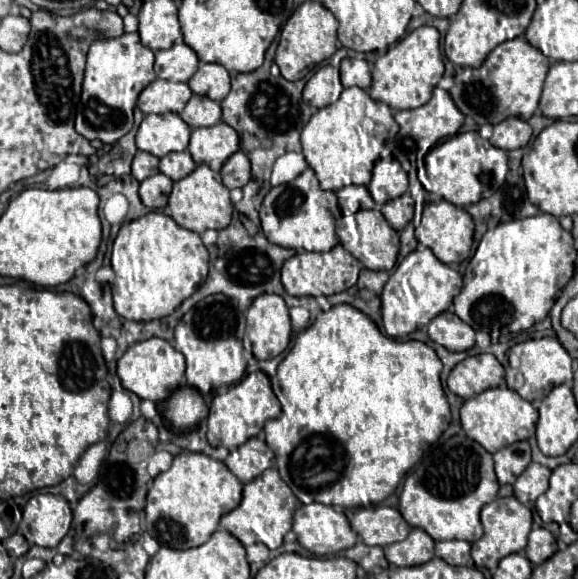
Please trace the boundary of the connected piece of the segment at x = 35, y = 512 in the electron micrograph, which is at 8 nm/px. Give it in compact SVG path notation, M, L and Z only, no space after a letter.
M37 494L22 509L19 533L30 546L55 548L69 532L73 519L69 502L63 496Z

